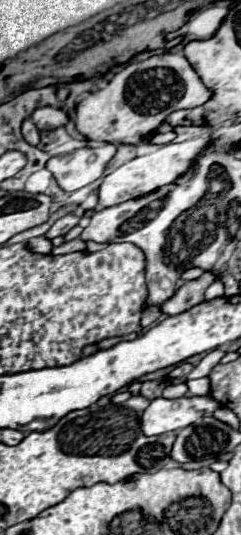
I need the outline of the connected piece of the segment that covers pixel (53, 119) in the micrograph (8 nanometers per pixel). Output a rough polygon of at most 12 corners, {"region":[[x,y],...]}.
{"region":[[52,106],[34,110],[32,122],[40,132],[66,126],[66,112]]}

